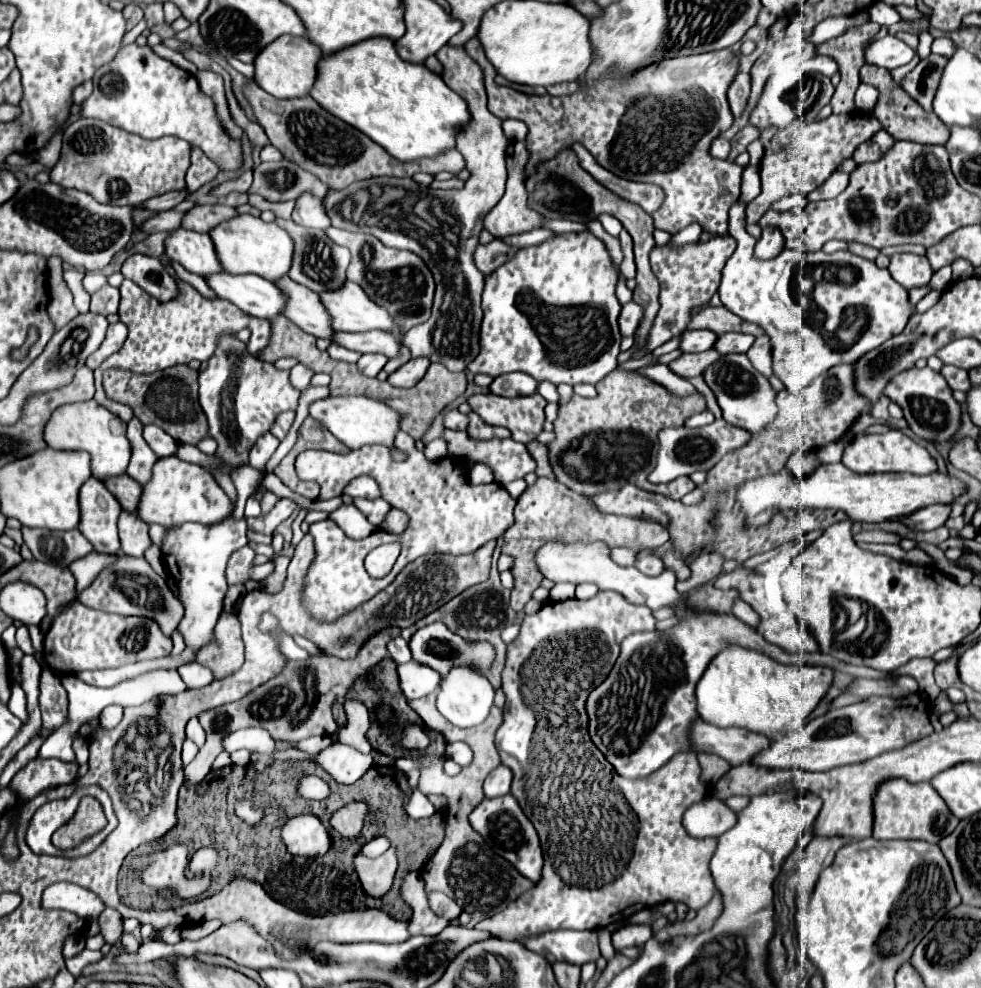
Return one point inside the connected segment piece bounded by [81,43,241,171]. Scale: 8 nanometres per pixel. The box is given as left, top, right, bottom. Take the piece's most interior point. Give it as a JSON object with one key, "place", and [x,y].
{"place":[140,92]}

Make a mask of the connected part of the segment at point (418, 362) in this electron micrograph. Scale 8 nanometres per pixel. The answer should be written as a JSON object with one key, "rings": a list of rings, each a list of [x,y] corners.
{"rings":[[[419,357],[419,359],[411,359],[407,361],[403,367],[399,367],[395,373],[389,375],[389,383],[395,387],[413,387],[421,381],[421,377],[425,375],[427,367],[429,367],[429,359],[427,357]]]}

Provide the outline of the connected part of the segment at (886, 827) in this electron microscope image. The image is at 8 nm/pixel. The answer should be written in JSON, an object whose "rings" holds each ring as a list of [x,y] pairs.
{"rings":[[[891,779],[879,785],[873,801],[873,837],[875,839],[925,839],[931,843],[947,837],[959,819],[949,811],[945,801],[931,783],[911,785],[903,779]]]}

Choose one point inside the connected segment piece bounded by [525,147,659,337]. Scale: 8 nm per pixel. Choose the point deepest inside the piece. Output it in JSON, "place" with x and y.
{"place":[559,189]}

